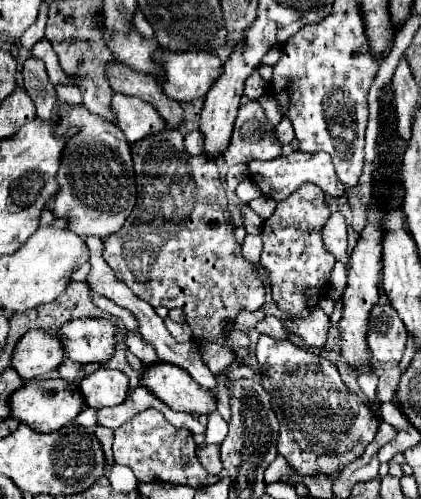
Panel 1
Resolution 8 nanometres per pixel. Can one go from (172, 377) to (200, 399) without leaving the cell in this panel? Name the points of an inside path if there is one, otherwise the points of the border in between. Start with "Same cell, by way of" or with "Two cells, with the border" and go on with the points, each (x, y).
Same cell, by way of (184, 386)

